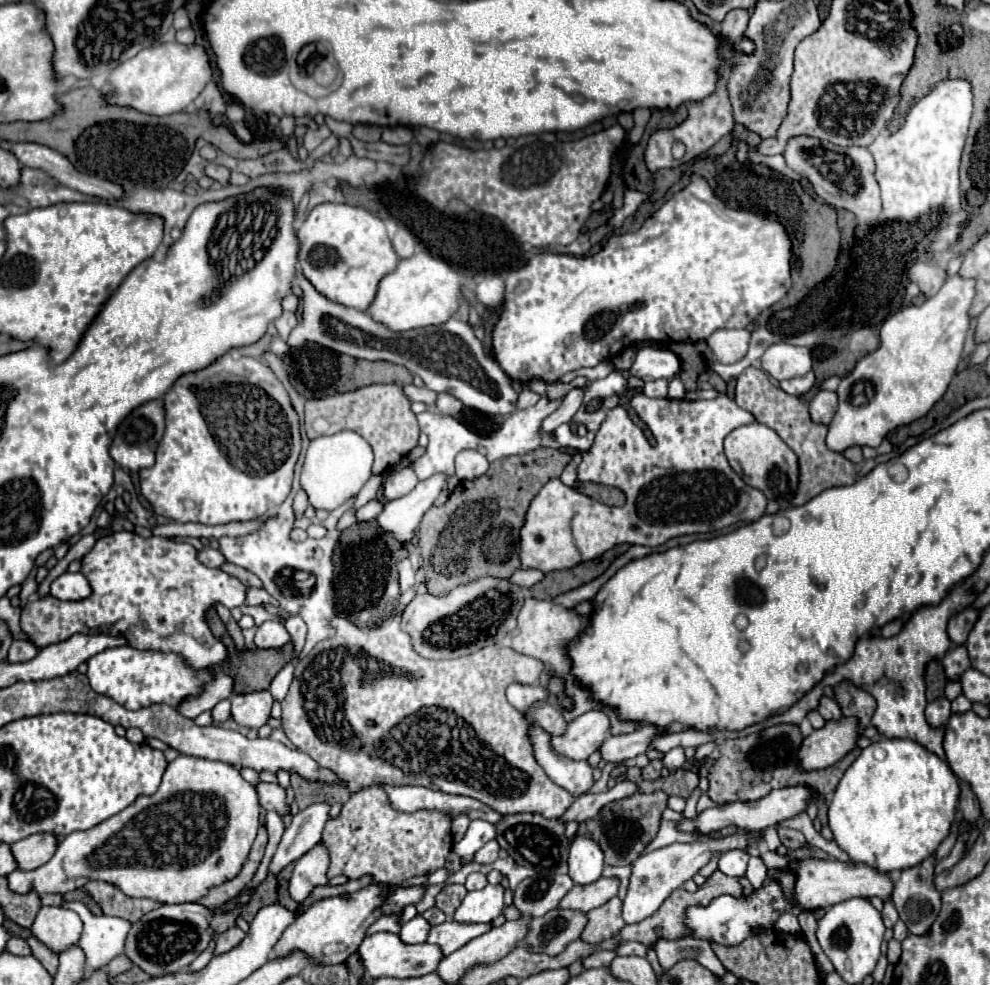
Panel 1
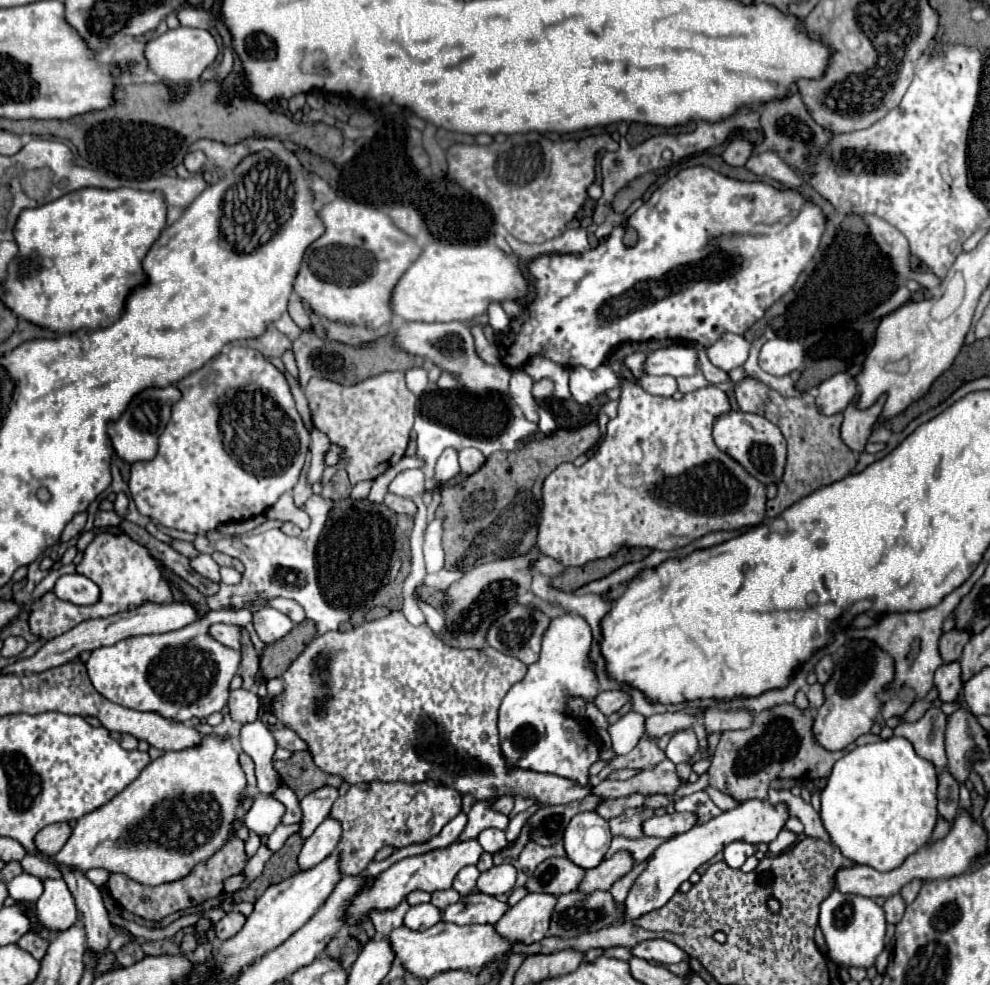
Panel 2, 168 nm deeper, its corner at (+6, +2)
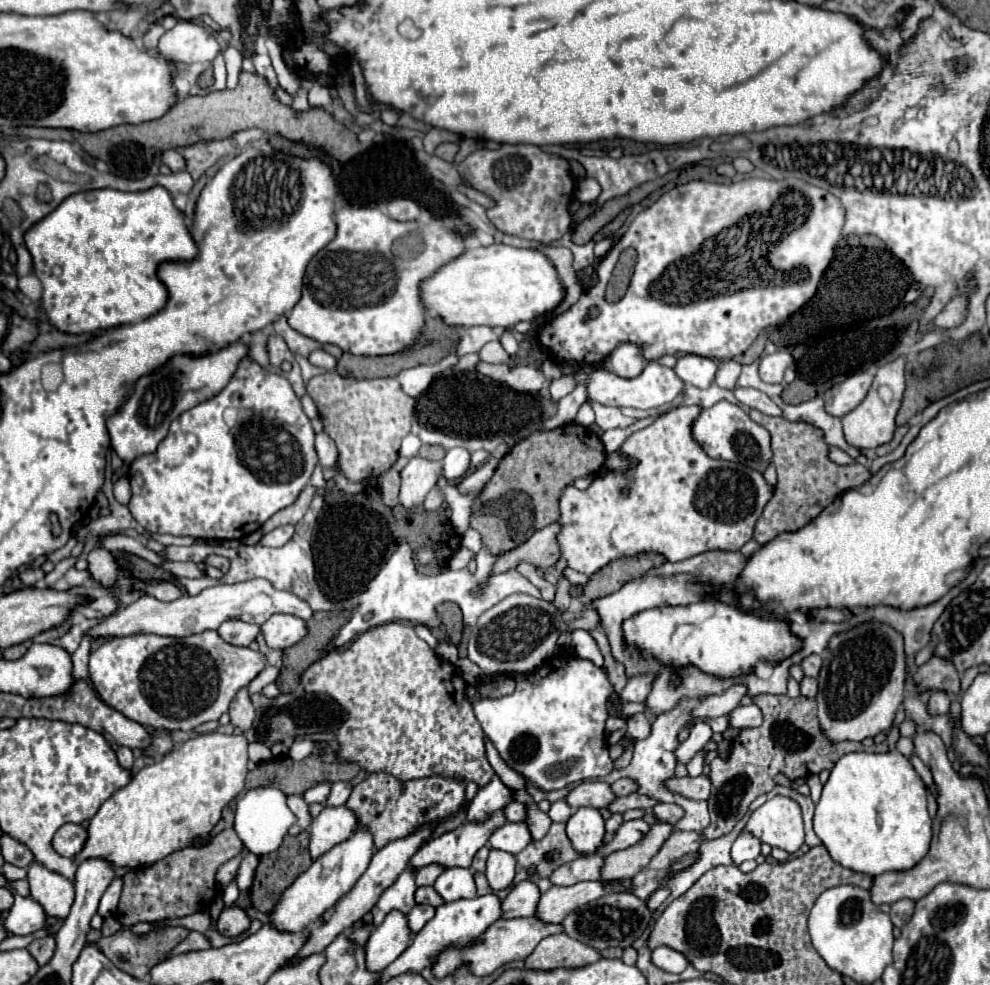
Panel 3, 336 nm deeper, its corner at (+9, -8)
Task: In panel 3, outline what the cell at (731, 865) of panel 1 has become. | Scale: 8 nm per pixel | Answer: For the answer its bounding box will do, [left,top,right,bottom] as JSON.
[732,832,760,864]

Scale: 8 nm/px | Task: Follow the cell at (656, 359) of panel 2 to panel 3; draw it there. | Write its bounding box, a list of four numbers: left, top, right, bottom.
[676,354,718,388]

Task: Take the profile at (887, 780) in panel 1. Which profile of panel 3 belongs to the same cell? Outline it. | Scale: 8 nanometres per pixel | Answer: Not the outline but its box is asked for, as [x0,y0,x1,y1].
[814,750,932,876]

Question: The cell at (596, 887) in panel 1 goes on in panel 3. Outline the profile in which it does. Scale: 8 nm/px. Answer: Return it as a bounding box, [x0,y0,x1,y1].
[602,820,672,878]

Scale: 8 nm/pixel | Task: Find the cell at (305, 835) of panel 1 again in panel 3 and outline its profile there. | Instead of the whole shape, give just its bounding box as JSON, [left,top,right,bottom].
[324,782,352,806]

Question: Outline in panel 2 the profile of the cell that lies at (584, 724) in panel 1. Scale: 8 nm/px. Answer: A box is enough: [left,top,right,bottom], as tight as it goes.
[593,692,629,716]

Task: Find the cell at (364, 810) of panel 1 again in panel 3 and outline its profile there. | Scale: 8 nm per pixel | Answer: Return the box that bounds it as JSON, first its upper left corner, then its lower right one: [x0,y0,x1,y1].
[346,772,466,848]

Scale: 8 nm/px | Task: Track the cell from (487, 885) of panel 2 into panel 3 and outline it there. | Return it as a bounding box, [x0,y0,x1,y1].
[486,848,516,892]

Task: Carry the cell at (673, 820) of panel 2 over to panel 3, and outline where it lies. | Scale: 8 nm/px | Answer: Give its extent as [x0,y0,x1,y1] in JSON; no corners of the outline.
[598,820,646,856]

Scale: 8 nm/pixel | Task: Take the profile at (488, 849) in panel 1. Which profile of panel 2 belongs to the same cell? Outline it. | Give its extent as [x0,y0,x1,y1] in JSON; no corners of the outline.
[479,828,507,854]

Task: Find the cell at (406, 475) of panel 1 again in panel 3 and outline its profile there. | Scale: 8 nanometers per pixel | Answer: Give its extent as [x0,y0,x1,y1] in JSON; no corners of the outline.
[400,456,444,508]

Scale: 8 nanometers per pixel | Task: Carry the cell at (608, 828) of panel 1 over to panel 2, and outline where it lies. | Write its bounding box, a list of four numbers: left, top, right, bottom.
[645,794,669,810]

